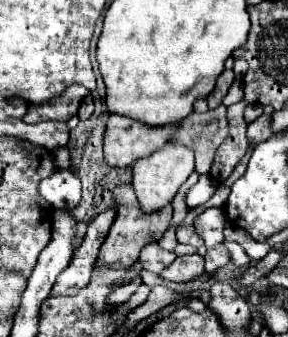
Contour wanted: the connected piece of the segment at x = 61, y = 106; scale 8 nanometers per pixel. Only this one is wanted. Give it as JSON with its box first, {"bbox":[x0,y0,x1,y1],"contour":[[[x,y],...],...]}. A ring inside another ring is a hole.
{"bbox":[23,85,89,123],"contour":[[[73,85],[63,95],[55,97],[51,103],[45,105],[29,105],[23,121],[25,123],[39,123],[39,121],[69,121],[77,115],[77,107],[81,105],[81,99],[89,95],[89,89]]]}

